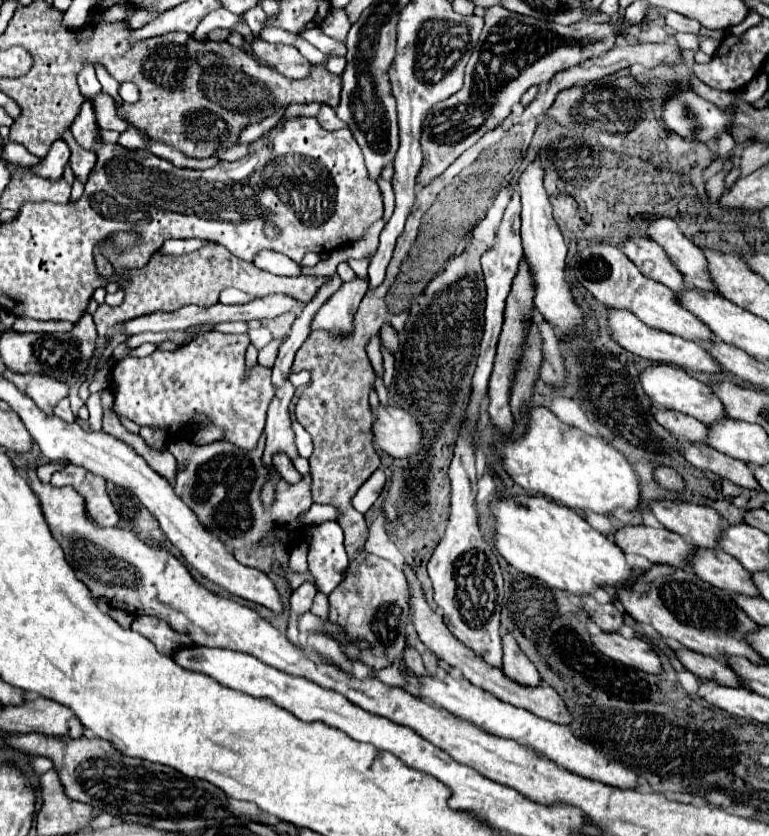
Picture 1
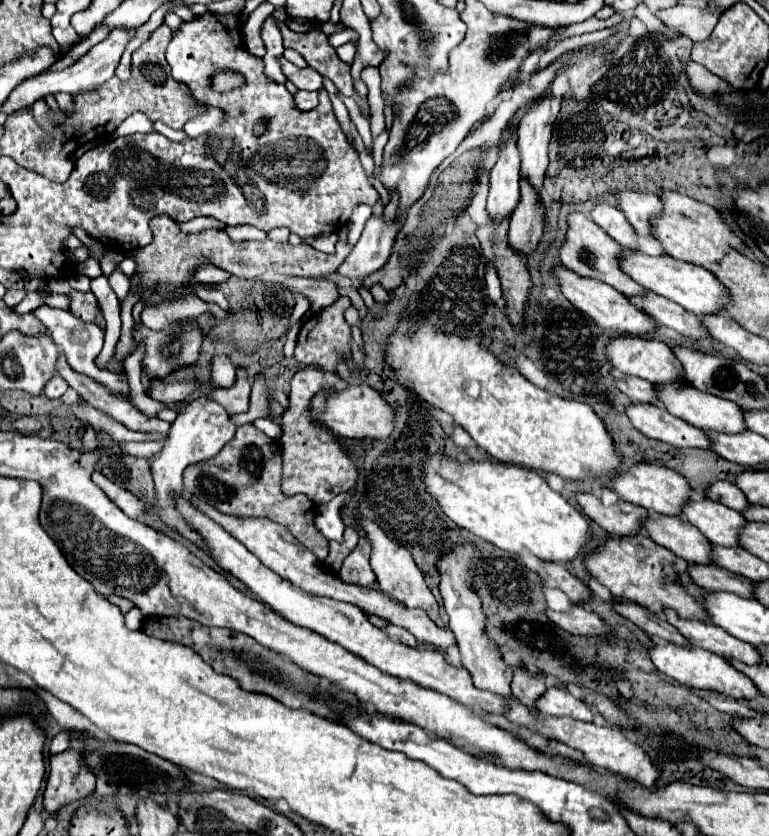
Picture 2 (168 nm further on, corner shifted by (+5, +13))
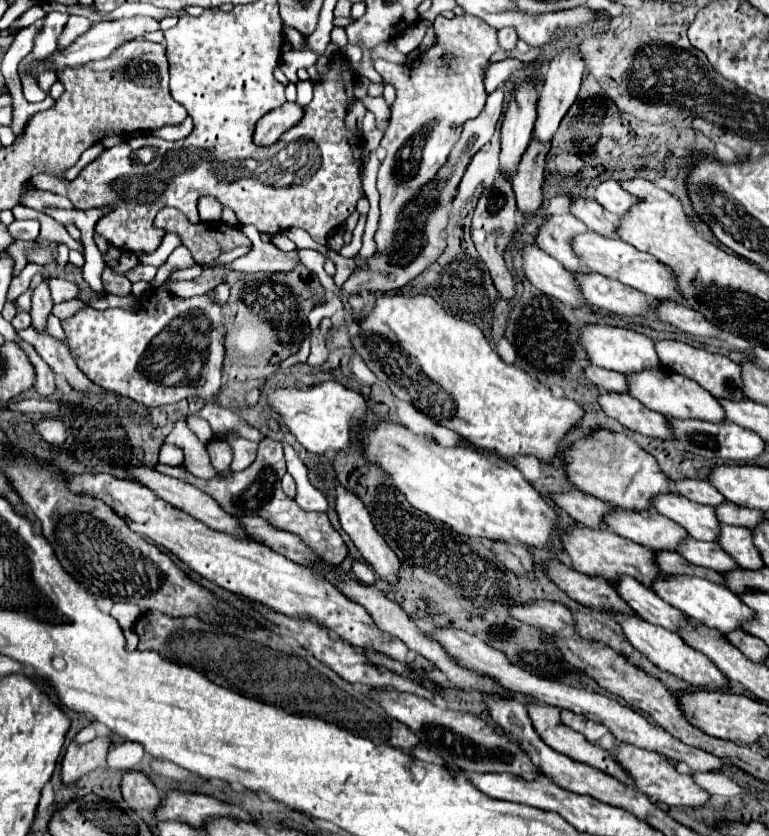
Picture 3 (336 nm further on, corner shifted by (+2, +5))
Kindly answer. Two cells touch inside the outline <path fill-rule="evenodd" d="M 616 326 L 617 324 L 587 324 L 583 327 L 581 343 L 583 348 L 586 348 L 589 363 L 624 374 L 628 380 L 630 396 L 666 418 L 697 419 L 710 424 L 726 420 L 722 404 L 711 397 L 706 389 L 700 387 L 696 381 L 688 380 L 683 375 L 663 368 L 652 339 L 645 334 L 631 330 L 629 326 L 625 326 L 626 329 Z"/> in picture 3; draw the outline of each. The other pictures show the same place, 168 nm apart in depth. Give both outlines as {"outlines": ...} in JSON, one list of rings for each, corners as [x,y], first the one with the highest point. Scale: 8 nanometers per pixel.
{"outlines":[[[[617,324],[585,325],[581,330],[581,343],[586,348],[589,363],[610,371],[622,373],[625,376],[641,371],[663,368],[656,353],[655,342],[647,335],[631,330],[629,326],[616,327]]],[[[667,368],[641,371],[641,373],[633,373],[625,377],[628,380],[630,396],[638,399],[648,409],[652,409],[666,418],[697,419],[707,421],[710,424],[726,420],[724,408],[719,400],[711,397],[710,393],[700,387],[696,381],[688,380],[683,375],[671,372]]]]}

